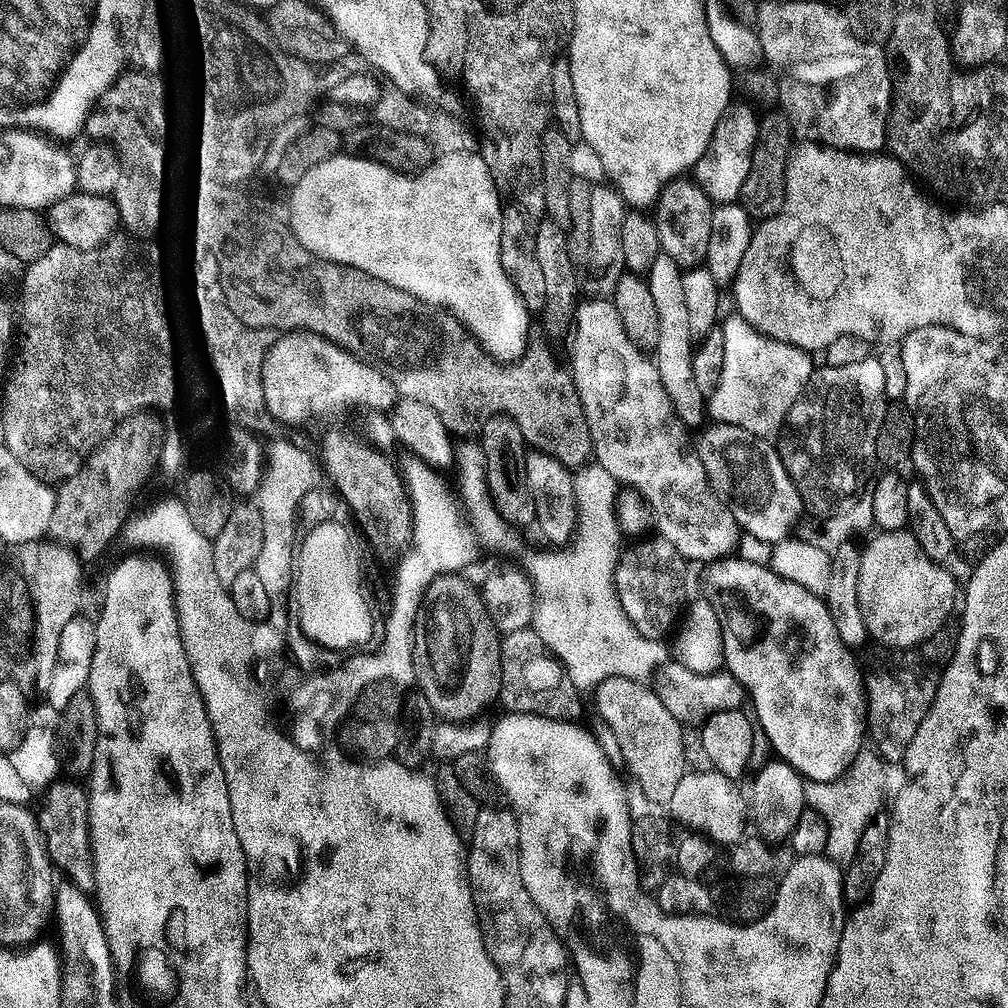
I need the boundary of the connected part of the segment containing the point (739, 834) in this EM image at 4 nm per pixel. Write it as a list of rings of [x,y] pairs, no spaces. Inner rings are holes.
[[[706,768],[704,772],[685,771],[681,781],[678,782],[677,789],[674,790],[673,797],[669,800],[668,810],[671,810],[673,816],[689,831],[705,835],[713,843],[723,846],[731,846],[740,839],[743,839],[744,814],[746,818],[746,808],[742,806],[740,796],[736,790],[737,785],[713,769]]]

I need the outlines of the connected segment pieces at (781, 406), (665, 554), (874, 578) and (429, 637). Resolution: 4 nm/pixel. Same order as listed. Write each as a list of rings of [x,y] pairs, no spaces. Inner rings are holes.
[[[738,314],[731,315],[725,315],[722,320],[722,374],[720,384],[708,396],[708,415],[716,424],[728,424],[731,428],[739,428],[741,432],[753,438],[769,438],[768,436],[772,435],[775,437],[783,429],[784,420],[788,417],[788,411],[794,406],[794,402],[804,395],[804,388],[814,371],[813,357],[805,349],[795,348],[761,335]]]
[[[659,536],[649,538],[633,543],[636,545],[621,553],[615,570],[615,590],[634,628],[646,639],[660,642],[677,627],[690,602],[689,565],[670,542]]]
[[[910,530],[898,532],[880,532],[862,548],[860,557],[862,570],[858,570],[858,602],[864,611],[864,621],[869,637],[877,640],[877,645],[888,650],[914,648],[923,640],[931,638],[937,630],[949,623],[952,611],[958,608],[958,588],[956,580],[944,569],[943,563],[931,560],[918,546],[914,534]]]
[[[464,574],[439,576],[430,582],[420,599],[416,621],[412,624],[412,676],[420,687],[419,695],[430,702],[441,721],[475,720],[483,713],[480,712],[483,708],[499,701],[502,686],[501,639],[502,633],[496,628],[496,621],[484,604],[481,589],[476,584],[472,585]]]

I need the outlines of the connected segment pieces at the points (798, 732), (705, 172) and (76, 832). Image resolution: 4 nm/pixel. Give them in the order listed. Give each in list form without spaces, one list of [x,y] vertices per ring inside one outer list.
[[[725,558],[705,568],[703,595],[714,606],[718,622],[722,622],[726,671],[744,687],[755,723],[769,739],[771,751],[805,781],[828,784],[838,779],[865,747],[866,697],[861,665],[856,665],[853,649],[838,638],[824,597],[784,580],[767,564]]]
[[[748,102],[729,104],[724,109],[722,118],[718,118],[718,126],[714,126],[714,138],[706,154],[698,158],[694,169],[696,183],[716,204],[739,201],[742,182],[746,182],[746,174],[750,174],[750,162],[754,158],[754,146],[758,142],[759,125],[757,109]]]
[[[57,778],[43,789],[44,801],[38,811],[40,835],[44,840],[44,849],[52,859],[53,865],[65,872],[67,879],[77,884],[82,891],[91,893],[96,885],[96,873],[92,863],[92,837],[88,831],[90,817],[90,796],[80,784],[72,780]]]

